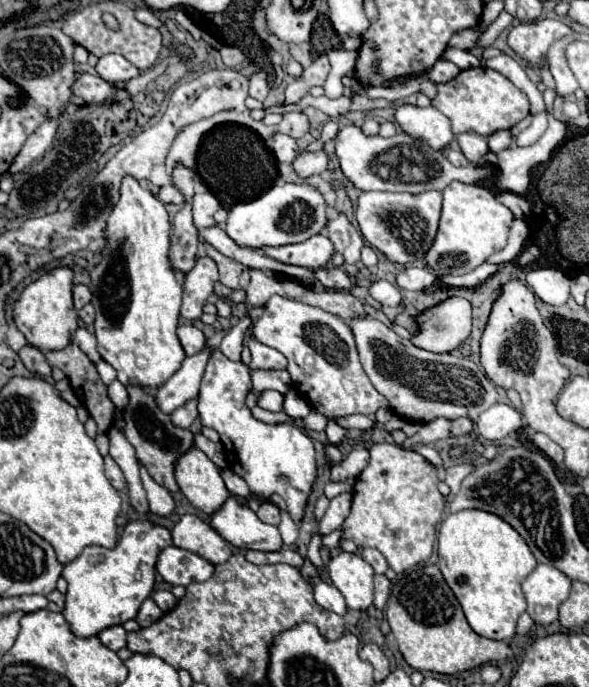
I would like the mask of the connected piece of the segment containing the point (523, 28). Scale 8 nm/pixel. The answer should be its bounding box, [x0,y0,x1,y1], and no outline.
[507,19,573,67]

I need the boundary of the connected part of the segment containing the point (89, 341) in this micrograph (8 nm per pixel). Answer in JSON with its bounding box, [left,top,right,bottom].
[73,329,101,363]

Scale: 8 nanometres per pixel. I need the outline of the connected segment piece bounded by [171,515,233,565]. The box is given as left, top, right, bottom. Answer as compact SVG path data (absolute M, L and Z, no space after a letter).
M183 515L171 535L175 547L197 553L213 565L225 563L233 554L231 545L211 525L195 515Z

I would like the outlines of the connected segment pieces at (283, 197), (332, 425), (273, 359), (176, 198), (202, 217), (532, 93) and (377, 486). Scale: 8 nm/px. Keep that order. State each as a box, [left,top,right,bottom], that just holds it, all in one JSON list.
[[225,185,327,249],[327,421,345,445],[247,337,287,369],[159,185,183,205],[193,191,219,227],[481,55,545,115],[341,443,445,573]]

